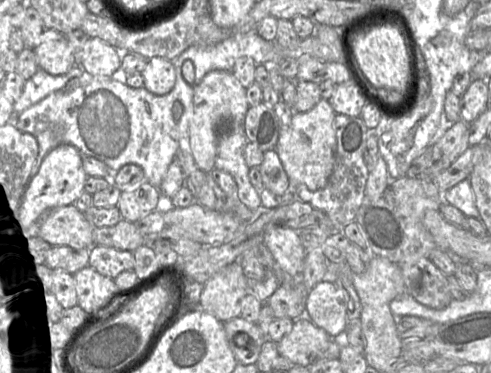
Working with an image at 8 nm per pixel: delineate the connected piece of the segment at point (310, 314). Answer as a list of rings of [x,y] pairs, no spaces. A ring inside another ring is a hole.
[[[323,280],[308,290],[305,316],[336,337],[346,329],[348,302],[349,294],[340,284]]]

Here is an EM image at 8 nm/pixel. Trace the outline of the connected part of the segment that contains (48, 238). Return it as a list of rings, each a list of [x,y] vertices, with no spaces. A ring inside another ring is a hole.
[[[67,205],[48,212],[38,235],[51,246],[90,249],[94,246],[94,229],[81,210]]]

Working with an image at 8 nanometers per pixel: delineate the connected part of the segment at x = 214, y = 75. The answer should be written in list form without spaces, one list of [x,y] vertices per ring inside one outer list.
[[[182,56],[172,60],[176,69],[176,81],[173,89],[164,95],[154,94],[144,87],[129,87],[111,77],[94,78],[87,85],[72,91],[53,92],[20,114],[15,114],[14,111],[13,120],[9,123],[18,130],[33,135],[39,143],[39,155],[34,173],[42,159],[60,144],[74,146],[83,157],[97,159],[113,172],[124,165],[136,164],[143,169],[147,181],[156,187],[159,187],[165,178],[178,150],[191,153],[197,166],[205,172],[210,172],[213,156],[216,154],[215,132],[221,129],[221,118],[224,118],[225,110],[235,112],[236,117],[231,117],[231,128],[233,128],[243,124],[245,114],[251,105],[266,102],[263,100],[263,91],[259,84],[253,83],[244,87],[229,70],[214,70],[207,73],[191,90],[190,83],[185,83],[179,72],[182,61]]]

